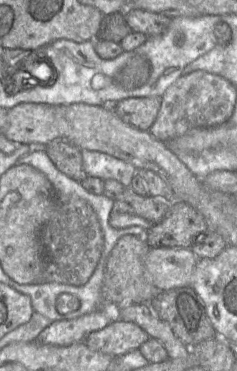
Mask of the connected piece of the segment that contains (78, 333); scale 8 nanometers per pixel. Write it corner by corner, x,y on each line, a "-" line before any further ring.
102,303
102,308
72,320
52,322
41,332
36,342
42,345
70,346
85,342
95,331
120,320
119,307
114,303

